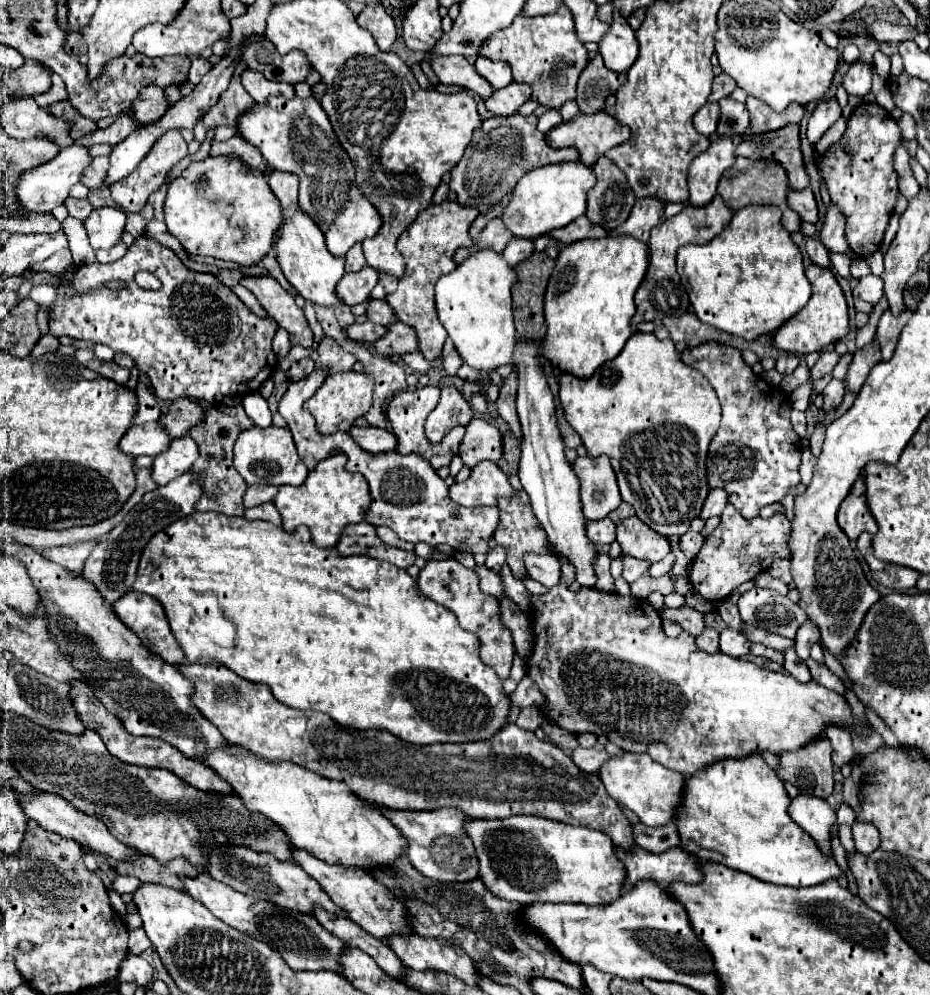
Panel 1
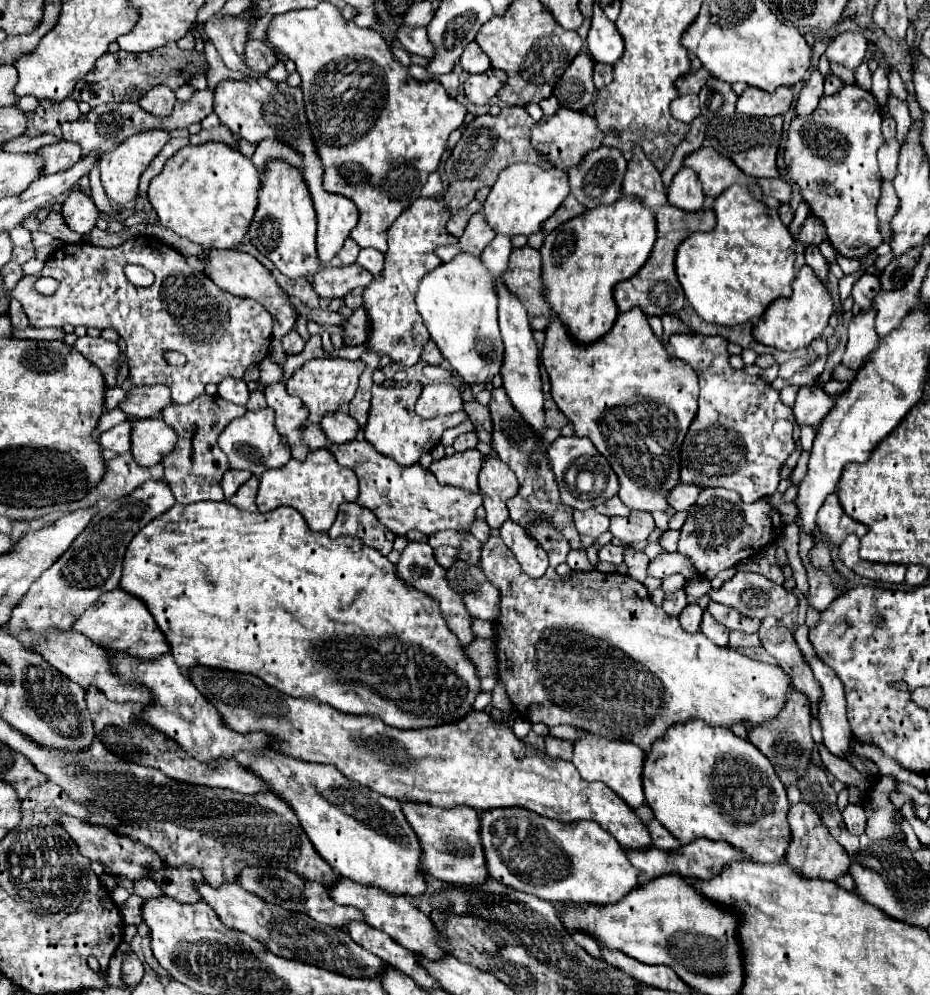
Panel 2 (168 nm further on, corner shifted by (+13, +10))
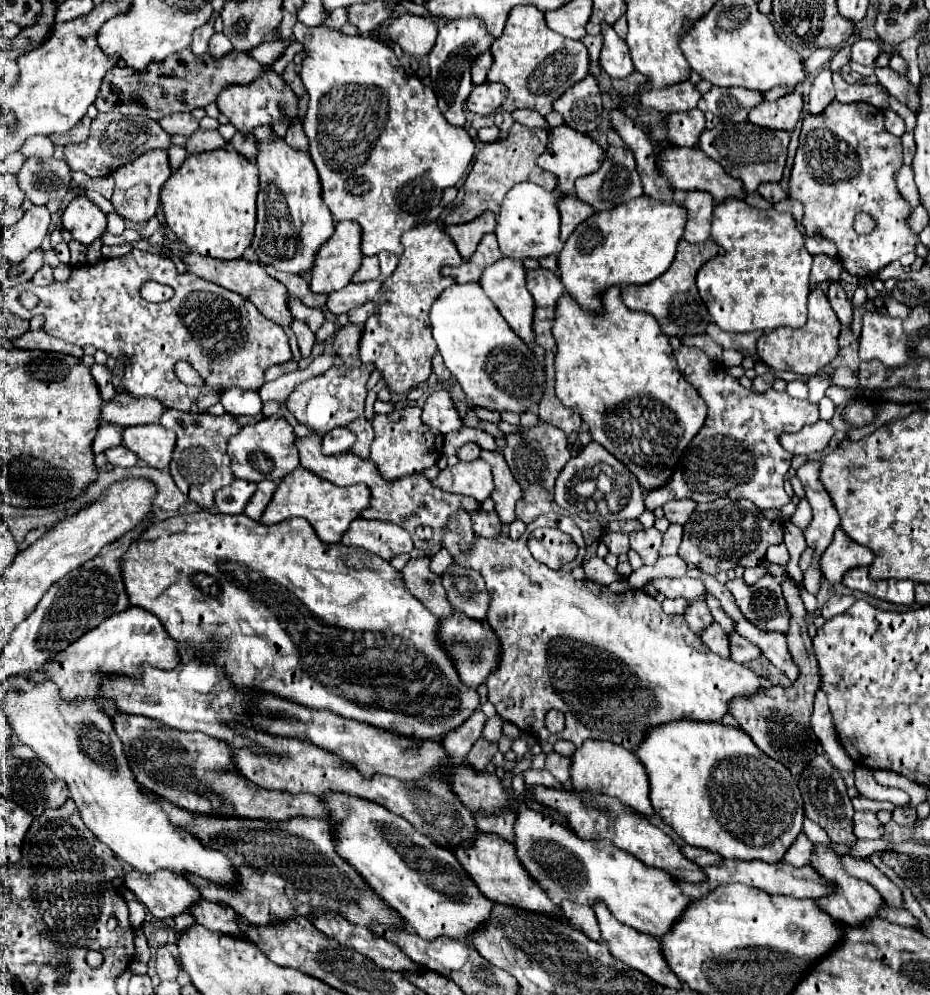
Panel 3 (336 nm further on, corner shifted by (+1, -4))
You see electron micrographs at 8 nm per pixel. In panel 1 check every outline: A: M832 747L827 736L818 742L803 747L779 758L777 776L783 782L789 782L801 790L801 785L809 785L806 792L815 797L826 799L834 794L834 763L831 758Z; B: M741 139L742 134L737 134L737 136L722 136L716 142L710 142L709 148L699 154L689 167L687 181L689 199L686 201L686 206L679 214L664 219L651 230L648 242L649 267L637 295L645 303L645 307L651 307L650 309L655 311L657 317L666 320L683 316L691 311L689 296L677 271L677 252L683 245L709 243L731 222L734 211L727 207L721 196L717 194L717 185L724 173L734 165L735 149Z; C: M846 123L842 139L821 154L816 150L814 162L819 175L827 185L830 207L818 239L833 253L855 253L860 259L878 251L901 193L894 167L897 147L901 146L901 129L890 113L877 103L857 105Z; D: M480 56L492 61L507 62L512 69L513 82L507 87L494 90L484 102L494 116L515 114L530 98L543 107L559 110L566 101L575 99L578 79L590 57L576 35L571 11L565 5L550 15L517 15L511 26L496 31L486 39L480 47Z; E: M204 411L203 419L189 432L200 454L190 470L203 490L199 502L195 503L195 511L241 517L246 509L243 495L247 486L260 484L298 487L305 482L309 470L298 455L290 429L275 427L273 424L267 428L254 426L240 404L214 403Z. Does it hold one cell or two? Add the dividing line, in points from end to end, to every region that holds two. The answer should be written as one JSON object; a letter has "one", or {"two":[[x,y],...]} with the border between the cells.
{"A":"one","B":{"two":[[716,193],[703,206],[686,204]]},"C":{"two":[[831,202],[844,216],[844,237],[849,250]]},"D":{"two":[[513,82],[525,83],[531,90],[531,97]]},"E":{"two":[[253,426],[246,428],[236,438],[233,445],[233,466],[247,485]]}}

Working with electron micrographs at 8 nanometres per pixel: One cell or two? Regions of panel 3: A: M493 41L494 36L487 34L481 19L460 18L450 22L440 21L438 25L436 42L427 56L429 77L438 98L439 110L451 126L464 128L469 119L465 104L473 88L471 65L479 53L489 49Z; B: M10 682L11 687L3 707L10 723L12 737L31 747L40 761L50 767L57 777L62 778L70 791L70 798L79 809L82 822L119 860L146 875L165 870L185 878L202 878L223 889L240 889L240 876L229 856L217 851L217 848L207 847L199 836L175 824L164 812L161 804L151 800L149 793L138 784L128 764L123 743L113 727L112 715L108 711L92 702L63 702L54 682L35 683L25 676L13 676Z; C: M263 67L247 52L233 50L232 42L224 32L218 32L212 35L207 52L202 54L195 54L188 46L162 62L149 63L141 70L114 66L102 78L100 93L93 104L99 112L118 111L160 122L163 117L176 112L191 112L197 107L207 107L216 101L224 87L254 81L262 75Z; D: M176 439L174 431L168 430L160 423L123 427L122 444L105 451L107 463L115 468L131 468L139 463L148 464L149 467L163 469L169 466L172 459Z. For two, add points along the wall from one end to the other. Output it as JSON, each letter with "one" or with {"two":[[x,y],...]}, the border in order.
{"A":"one","B":"one","C":{"two":[[233,50],[226,52],[218,59],[206,52]]},"D":{"two":[[122,444],[131,450],[140,462]]}}

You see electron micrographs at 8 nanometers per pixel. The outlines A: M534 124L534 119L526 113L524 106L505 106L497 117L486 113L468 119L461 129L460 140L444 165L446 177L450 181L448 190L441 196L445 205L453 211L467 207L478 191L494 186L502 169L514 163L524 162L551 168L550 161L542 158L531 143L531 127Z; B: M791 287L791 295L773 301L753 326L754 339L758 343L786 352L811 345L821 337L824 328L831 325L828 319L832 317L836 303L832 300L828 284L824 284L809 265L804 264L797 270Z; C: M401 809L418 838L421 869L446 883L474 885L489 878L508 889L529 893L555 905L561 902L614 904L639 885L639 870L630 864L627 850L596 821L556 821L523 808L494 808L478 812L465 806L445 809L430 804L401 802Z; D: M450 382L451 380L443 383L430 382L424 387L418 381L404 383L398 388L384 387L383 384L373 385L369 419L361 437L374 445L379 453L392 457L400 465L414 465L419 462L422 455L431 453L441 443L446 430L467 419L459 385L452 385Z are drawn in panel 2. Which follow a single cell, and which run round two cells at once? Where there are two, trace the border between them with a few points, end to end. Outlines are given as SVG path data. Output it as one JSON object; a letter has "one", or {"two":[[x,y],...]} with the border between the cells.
{"A":"one","B":"one","C":{"two":[[479,812],[478,841],[484,854],[485,871],[488,877]]},"D":{"two":[[423,387],[414,405],[415,412],[420,417],[433,418],[439,414],[462,410]]}}

